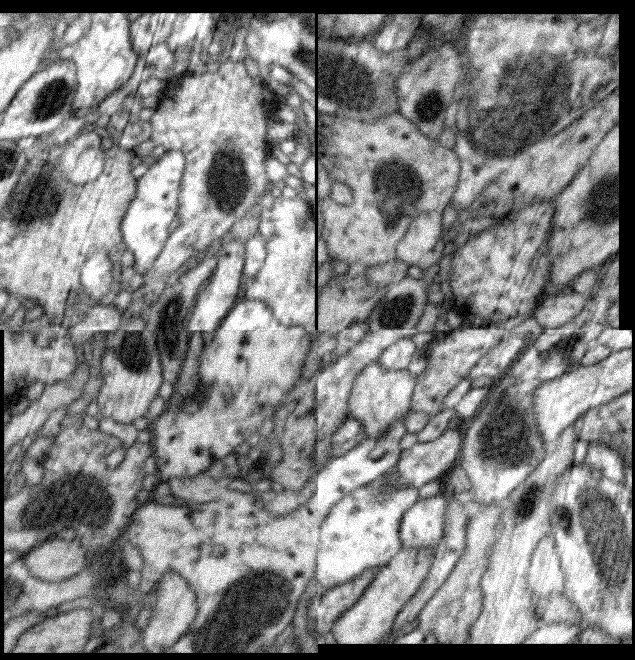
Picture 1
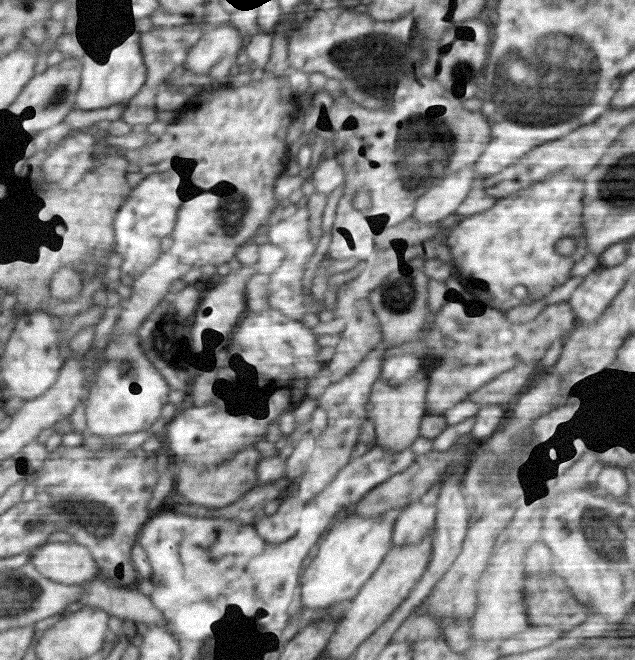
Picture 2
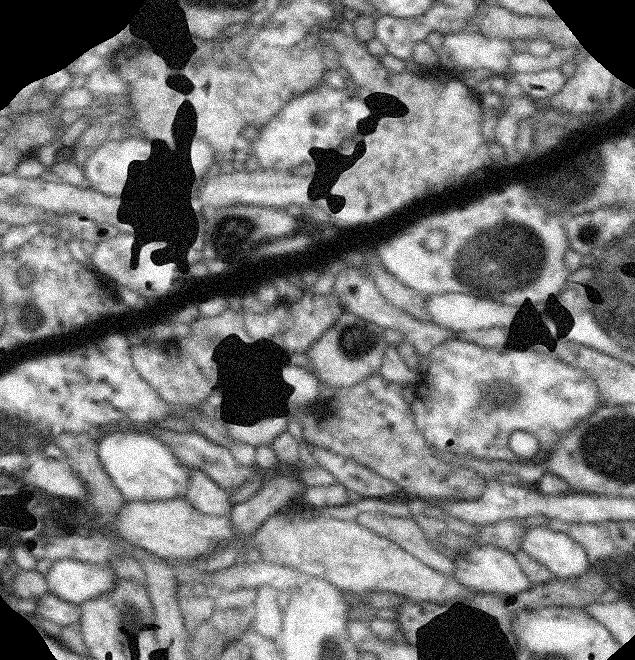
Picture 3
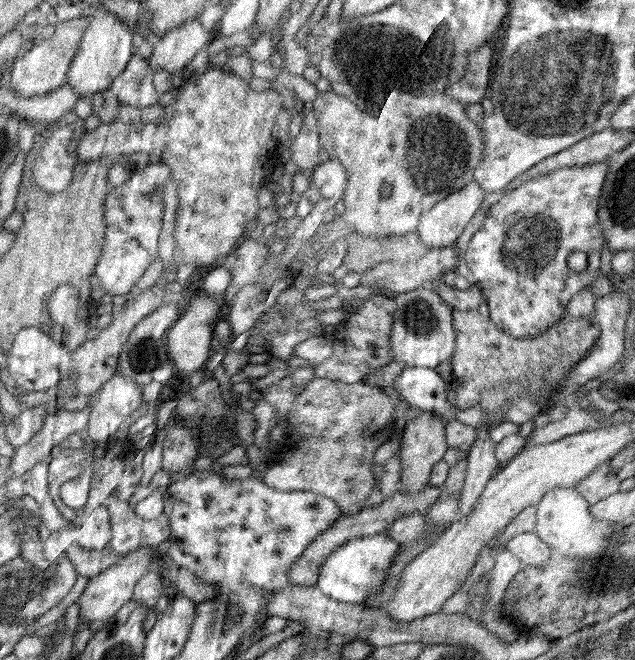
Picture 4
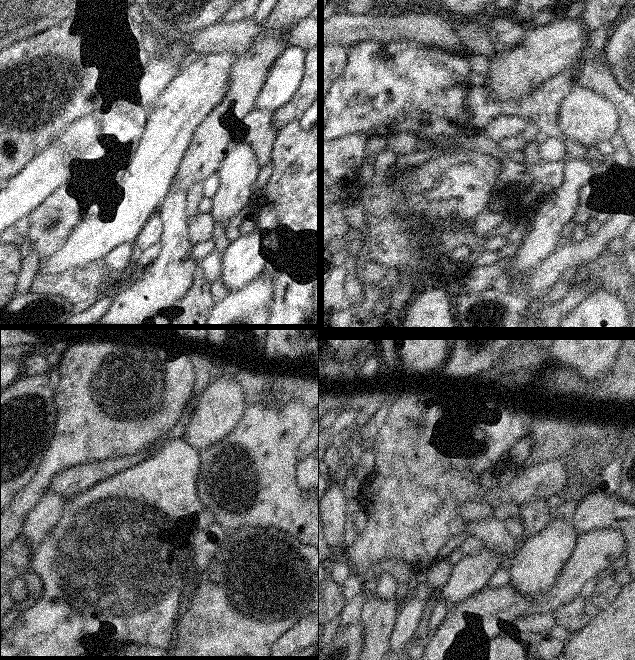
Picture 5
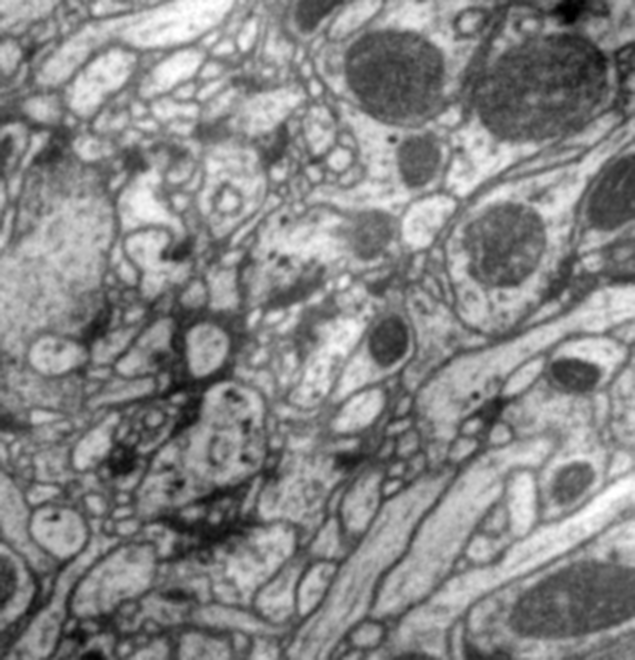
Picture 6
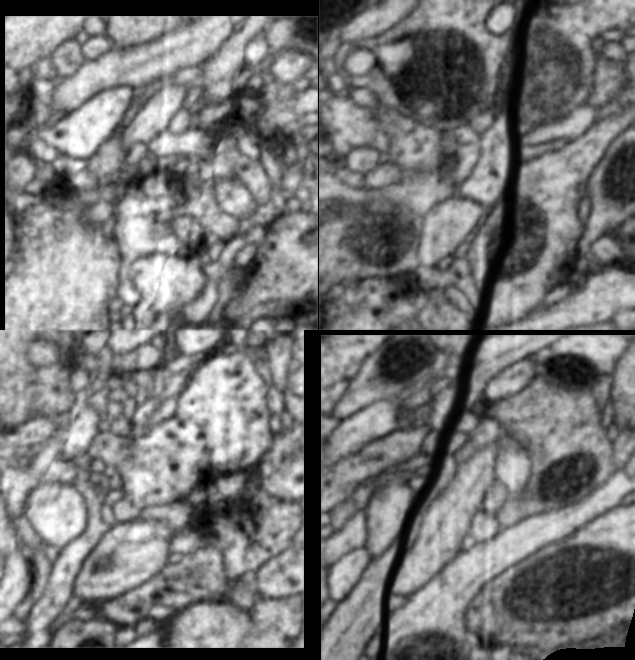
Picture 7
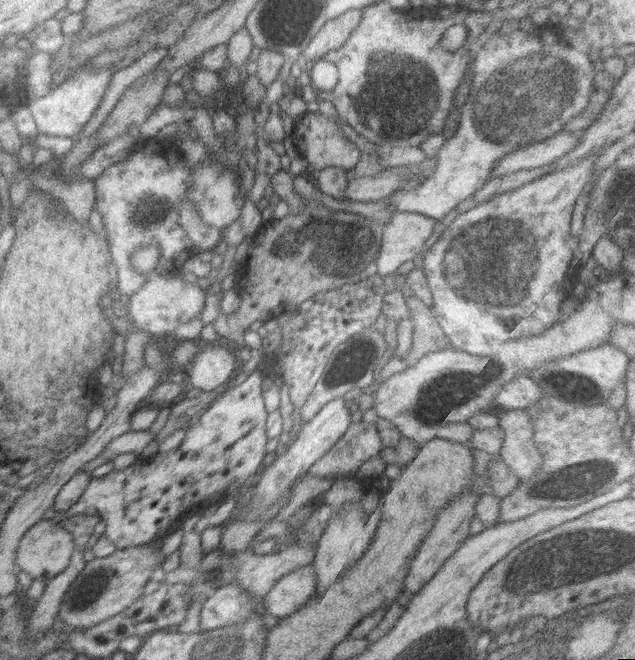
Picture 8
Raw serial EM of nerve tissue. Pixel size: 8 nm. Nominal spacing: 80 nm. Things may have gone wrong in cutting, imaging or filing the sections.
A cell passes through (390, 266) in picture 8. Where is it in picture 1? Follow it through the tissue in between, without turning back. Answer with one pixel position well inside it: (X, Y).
(425, 233)

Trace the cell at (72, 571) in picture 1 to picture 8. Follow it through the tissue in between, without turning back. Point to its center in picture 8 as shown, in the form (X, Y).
(45, 551)

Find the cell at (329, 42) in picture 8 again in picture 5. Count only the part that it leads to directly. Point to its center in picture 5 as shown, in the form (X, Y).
(303, 634)

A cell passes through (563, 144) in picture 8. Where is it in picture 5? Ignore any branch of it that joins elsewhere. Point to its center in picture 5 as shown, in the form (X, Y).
(40, 519)

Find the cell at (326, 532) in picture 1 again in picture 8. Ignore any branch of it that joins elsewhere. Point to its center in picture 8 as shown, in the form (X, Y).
(293, 590)

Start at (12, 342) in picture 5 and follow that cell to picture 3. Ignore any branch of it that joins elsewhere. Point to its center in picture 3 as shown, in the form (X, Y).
(563, 557)

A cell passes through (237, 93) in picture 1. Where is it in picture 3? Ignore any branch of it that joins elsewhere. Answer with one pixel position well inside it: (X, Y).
(425, 142)

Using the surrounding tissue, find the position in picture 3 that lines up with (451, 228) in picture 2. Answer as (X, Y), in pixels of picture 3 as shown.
(455, 342)

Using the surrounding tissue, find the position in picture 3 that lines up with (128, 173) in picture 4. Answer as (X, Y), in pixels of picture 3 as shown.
(336, 84)

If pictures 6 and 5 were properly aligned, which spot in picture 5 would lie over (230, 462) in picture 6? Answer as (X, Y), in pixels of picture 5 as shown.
(401, 191)

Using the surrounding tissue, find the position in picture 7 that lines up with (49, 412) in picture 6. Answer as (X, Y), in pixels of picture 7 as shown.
(36, 409)

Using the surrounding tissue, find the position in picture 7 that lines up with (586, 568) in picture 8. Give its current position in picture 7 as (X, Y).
(583, 599)

